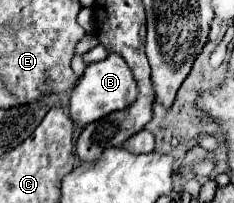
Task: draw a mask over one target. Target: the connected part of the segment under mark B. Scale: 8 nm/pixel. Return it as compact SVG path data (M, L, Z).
M112 53L104 61L90 63L86 67L84 75L80 77L78 85L74 87L74 91L70 95L70 117L80 127L86 127L88 123L92 123L104 115L130 107L136 101L136 97L138 97L138 85L136 85L136 79L134 79L130 67L126 65L126 61L120 55Z

